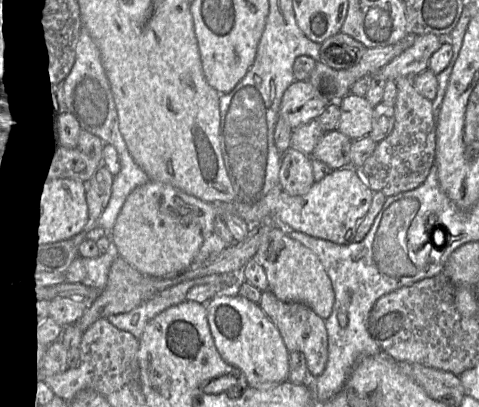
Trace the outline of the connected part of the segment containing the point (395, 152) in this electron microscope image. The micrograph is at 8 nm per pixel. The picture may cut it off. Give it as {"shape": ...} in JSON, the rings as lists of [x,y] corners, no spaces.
{"shape":[[[402,76],[394,80],[397,88],[394,128],[387,138],[377,144],[360,169],[369,188],[374,193],[382,192],[386,197],[419,187],[435,161],[436,126],[432,101],[415,90],[412,78]]]}

